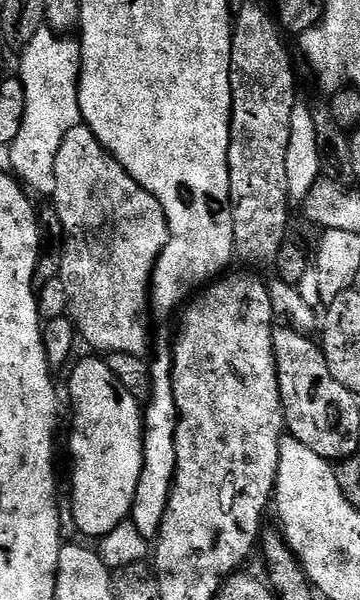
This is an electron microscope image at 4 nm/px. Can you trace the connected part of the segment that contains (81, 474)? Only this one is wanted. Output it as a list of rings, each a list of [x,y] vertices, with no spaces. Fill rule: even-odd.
[[[91,354],[88,360],[81,361],[80,364],[72,370],[71,400],[75,403],[75,421],[71,424],[71,456],[75,459],[75,473],[71,476],[71,488],[75,491],[75,524],[85,535],[98,538],[105,534],[109,534],[109,530],[115,529],[122,520],[128,519],[131,515],[131,507],[135,501],[137,484],[141,478],[141,470],[143,469],[144,409],[141,407],[140,401],[136,400],[133,394],[129,394],[129,390],[125,390],[125,386],[116,378],[113,374],[113,370],[109,370],[106,359],[100,358],[95,354]]]

